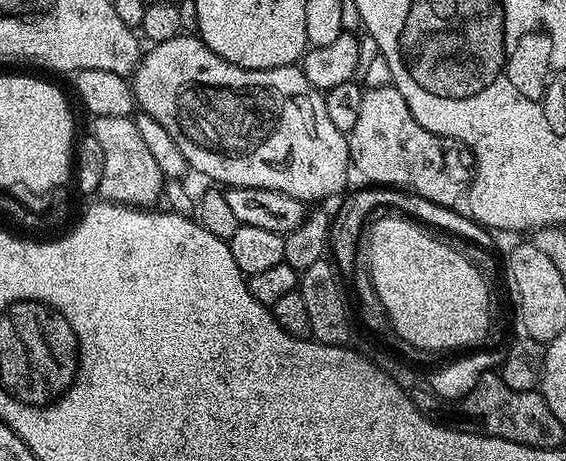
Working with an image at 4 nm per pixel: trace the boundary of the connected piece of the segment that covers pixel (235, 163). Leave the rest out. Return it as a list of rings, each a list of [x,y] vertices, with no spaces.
[[[182,34],[171,38],[167,42],[159,42],[152,45],[142,55],[141,63],[137,65],[136,72],[131,77],[133,85],[133,99],[140,111],[151,114],[159,126],[167,129],[167,134],[175,138],[175,146],[183,150],[183,158],[187,158],[190,169],[195,173],[202,172],[203,175],[217,186],[230,186],[233,188],[262,188],[263,190],[279,190],[283,194],[291,194],[291,198],[299,198],[306,202],[312,200],[325,200],[336,192],[346,191],[345,183],[349,180],[351,173],[351,161],[349,158],[349,142],[346,133],[335,130],[331,117],[327,114],[327,106],[322,89],[311,86],[307,78],[302,74],[300,67],[290,66],[287,68],[272,68],[271,70],[251,70],[240,68],[215,54],[196,35],[188,36]]]

